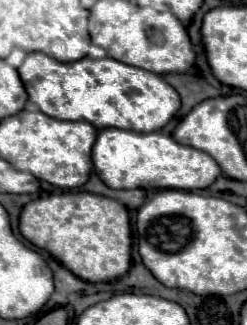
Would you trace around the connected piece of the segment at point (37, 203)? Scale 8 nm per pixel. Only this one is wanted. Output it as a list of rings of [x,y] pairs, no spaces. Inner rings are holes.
[[[61,192],[31,200],[19,216],[25,240],[55,256],[67,270],[85,282],[121,278],[131,266],[131,224],[127,208],[107,196],[91,192]]]

